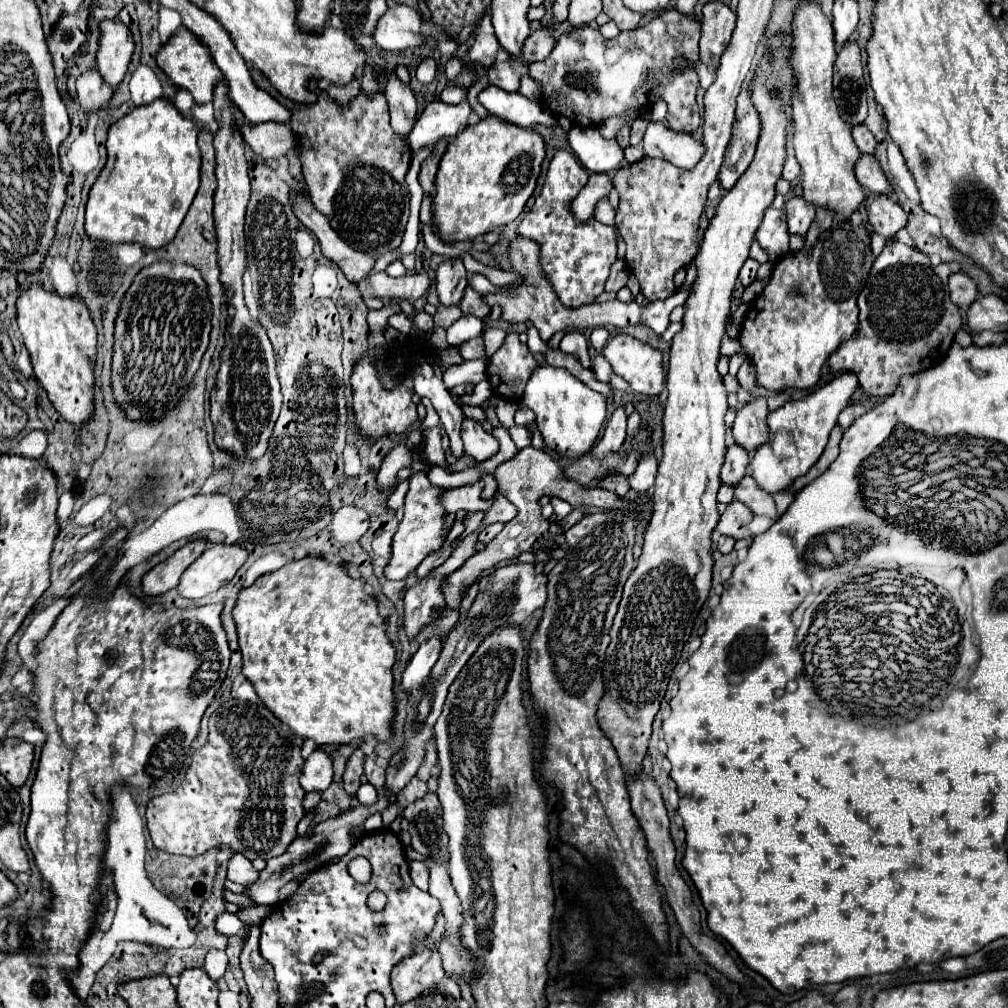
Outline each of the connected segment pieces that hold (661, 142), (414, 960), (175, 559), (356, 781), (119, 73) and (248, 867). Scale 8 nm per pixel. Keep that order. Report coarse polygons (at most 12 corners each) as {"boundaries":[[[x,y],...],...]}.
{"boundaries":[[[650,123],[644,153],[692,169],[706,149],[690,133]],[[438,947],[416,955],[392,969],[398,1005],[444,977]],[[204,539],[186,543],[142,577],[142,591],[158,597],[204,553]],[[360,749],[346,763],[342,783],[350,797],[356,797],[364,773]],[[100,27],[98,71],[116,89],[134,53],[130,29]],[[242,853],[228,863],[228,879],[244,887],[258,881],[258,871]]]}

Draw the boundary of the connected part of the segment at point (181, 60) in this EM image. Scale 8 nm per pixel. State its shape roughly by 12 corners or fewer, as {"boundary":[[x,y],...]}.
{"boundary":[[184,25],[156,63],[198,105],[212,101],[216,65]]}

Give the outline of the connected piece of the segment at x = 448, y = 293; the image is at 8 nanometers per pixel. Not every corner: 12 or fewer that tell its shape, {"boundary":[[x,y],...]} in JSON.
{"boundary":[[460,259],[438,265],[442,305],[458,305],[468,285]]}

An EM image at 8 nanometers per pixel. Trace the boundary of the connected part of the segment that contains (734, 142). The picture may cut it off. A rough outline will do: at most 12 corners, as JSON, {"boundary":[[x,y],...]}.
{"boundary":[[750,89],[738,95],[736,123],[718,173],[734,187],[752,163],[760,121]]}

